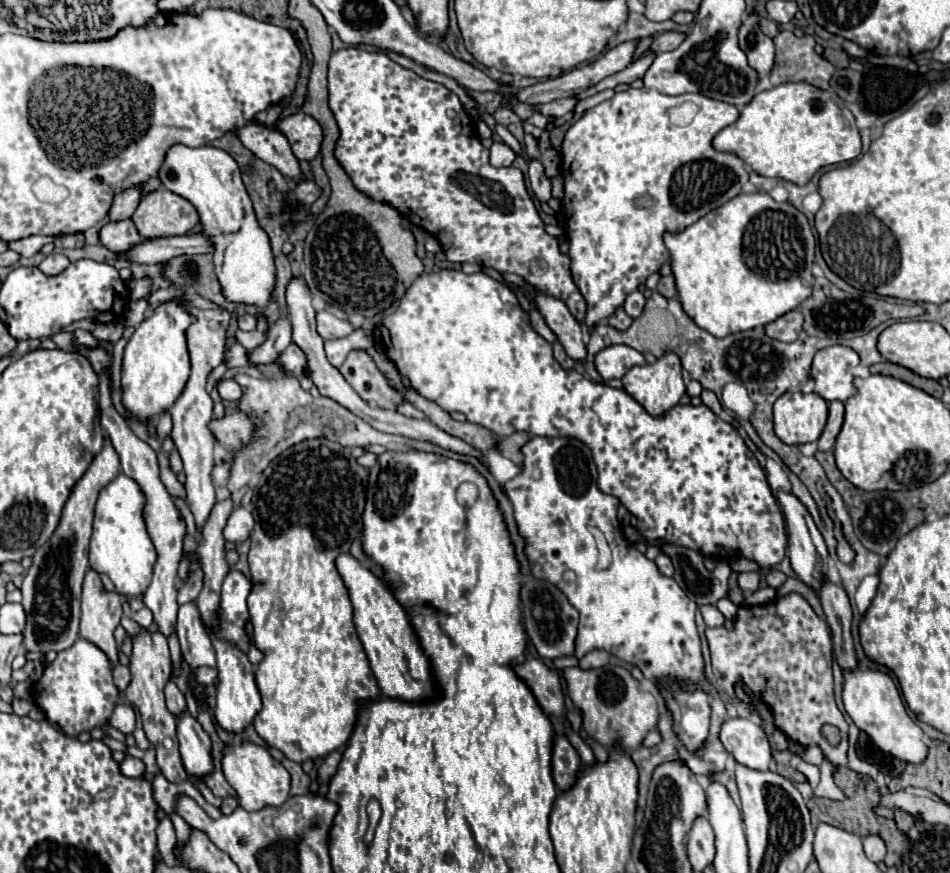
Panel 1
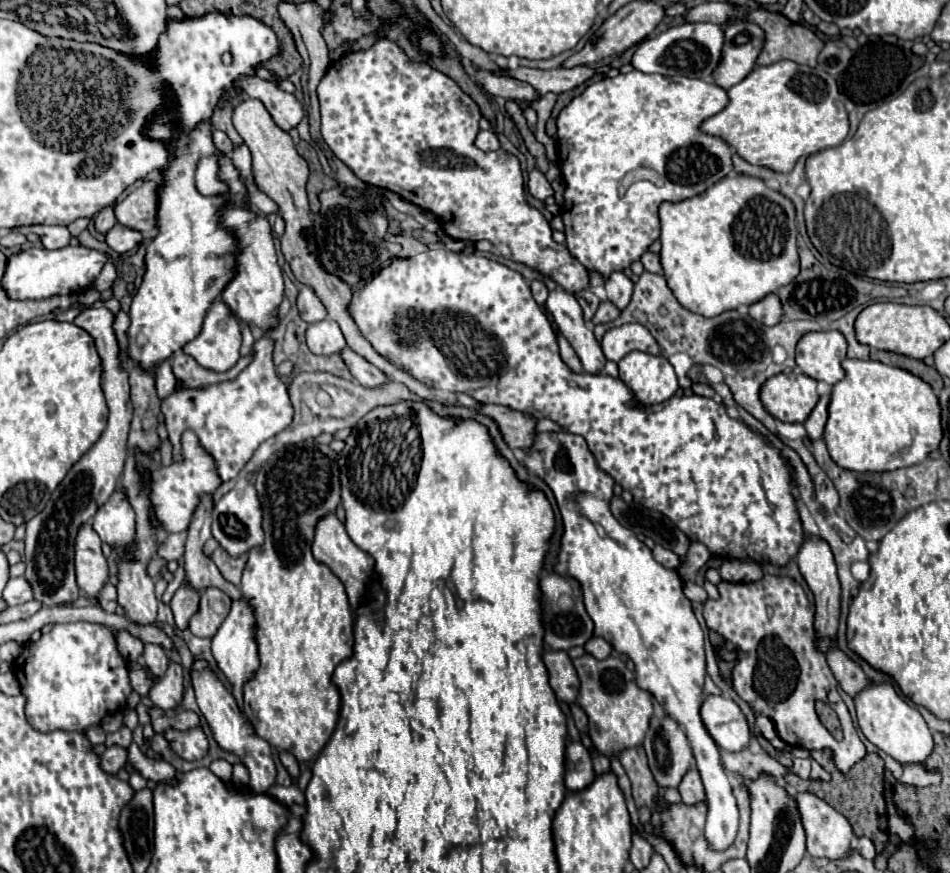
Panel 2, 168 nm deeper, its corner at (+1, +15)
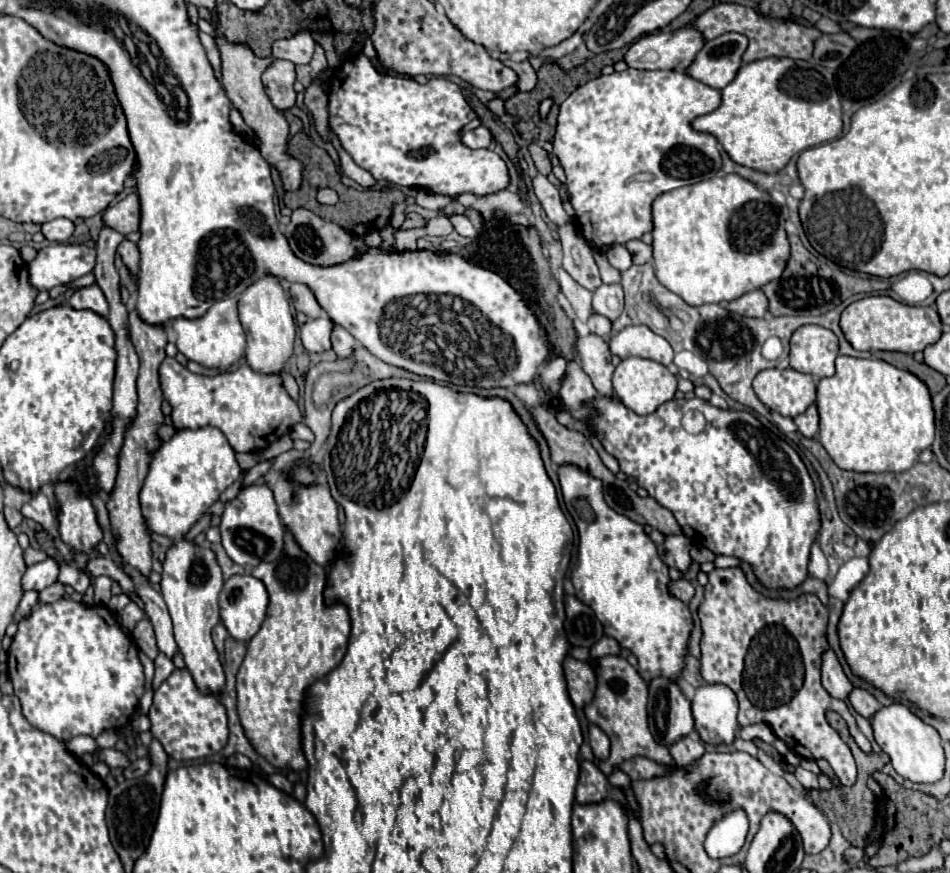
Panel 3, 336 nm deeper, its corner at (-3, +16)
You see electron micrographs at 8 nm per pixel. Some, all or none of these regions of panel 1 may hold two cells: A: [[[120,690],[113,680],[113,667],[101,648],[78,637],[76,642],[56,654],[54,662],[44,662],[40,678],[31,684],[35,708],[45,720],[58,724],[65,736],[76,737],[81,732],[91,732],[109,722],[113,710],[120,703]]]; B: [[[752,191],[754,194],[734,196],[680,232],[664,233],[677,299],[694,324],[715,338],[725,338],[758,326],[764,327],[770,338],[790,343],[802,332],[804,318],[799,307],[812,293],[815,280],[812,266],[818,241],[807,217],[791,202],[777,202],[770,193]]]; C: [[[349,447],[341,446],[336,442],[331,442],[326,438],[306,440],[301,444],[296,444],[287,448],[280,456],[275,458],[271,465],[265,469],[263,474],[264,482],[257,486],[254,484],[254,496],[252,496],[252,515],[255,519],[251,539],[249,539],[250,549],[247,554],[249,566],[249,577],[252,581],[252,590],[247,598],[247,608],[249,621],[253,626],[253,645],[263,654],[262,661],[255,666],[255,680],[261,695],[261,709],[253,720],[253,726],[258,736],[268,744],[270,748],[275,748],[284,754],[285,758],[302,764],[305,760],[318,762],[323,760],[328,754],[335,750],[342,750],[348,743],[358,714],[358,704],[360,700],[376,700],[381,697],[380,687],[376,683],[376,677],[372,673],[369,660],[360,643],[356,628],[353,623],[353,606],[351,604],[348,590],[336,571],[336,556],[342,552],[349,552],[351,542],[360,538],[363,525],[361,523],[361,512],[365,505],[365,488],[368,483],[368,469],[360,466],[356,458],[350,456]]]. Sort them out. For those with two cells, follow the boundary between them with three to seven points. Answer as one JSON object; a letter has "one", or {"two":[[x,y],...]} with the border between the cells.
{"A":"one","B":{"two":[[798,309],[790,309],[764,326]]},"C":"one"}

